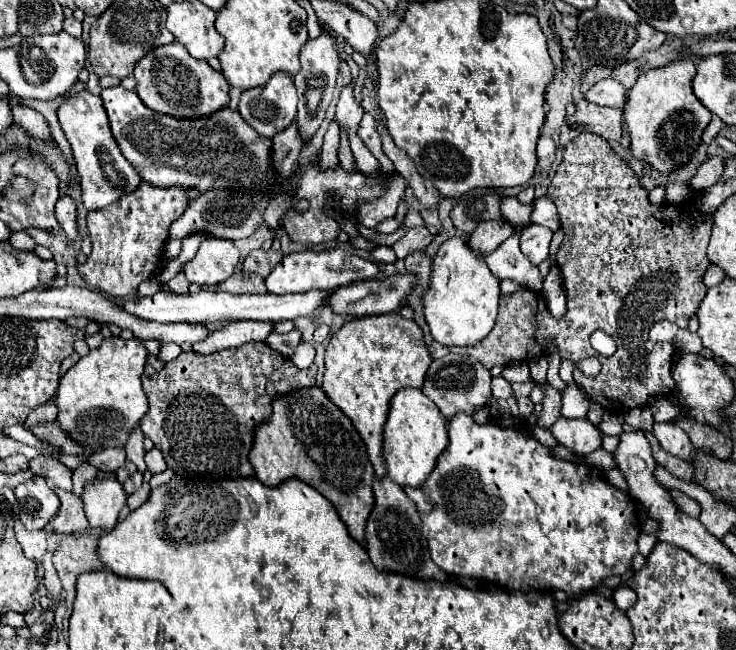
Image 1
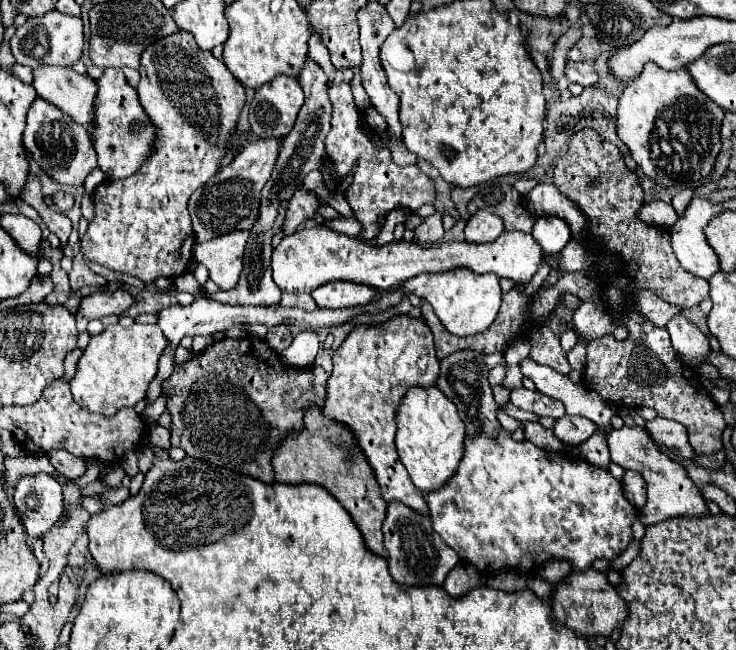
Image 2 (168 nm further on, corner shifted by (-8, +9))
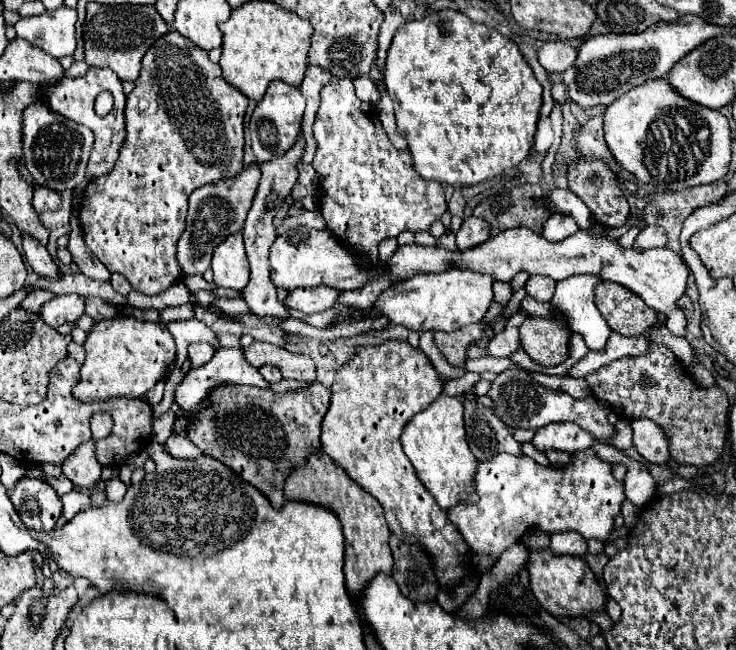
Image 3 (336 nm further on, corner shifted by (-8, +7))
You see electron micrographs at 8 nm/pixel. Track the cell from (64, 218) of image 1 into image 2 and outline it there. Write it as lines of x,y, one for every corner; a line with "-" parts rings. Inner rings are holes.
57,192
57,194
53,196
53,200
55,200
55,204
61,208
61,212
67,212
67,210
73,208
73,196
71,196
69,192

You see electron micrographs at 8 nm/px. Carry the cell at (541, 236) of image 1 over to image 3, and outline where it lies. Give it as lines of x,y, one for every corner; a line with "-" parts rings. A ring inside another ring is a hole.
553,214
545,228
543,228
543,236
549,240
549,242
561,242
565,238
569,238
571,234
575,234
579,230
577,222
571,218
571,216
565,216
565,214

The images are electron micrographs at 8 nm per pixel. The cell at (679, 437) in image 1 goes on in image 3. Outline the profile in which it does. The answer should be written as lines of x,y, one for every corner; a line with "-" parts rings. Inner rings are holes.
633,420
633,446
651,464
665,464
669,460
667,440
663,440
663,430
651,420

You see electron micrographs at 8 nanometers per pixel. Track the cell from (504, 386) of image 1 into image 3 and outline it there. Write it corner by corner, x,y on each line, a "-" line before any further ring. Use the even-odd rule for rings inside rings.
466,371
460,378
445,382
443,394
447,394
447,396
461,396
465,391
473,389
473,386
479,380
481,380
481,377
478,373

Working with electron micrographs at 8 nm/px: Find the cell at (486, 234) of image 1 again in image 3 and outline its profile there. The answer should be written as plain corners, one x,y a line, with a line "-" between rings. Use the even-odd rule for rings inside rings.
469,216
463,220
459,232
457,232
457,248
463,252
467,248
475,248
477,244
483,244
489,238
489,228
485,220
479,220
475,216

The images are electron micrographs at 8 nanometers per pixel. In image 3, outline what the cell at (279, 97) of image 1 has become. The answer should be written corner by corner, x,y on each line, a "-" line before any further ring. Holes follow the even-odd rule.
275,80
269,84
265,98
257,104
251,122
249,122
249,132
251,132
251,146
253,152
257,156
257,162
267,162
273,160
277,156
283,156
289,148
293,148
293,144
299,138
301,132
301,120
303,120
303,112
305,112
305,100
303,94
299,92
299,88
289,86
281,80

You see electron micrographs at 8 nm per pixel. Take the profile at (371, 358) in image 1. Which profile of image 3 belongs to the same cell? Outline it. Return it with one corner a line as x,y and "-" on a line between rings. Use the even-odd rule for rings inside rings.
399,340
357,348
357,354
337,370
331,390
331,406
321,424
323,452
383,506
385,520
397,538
423,546
433,560
441,590
453,590
467,576
477,578
479,572
465,566
471,548
453,524
447,528
447,512
433,502
433,496
419,482
399,442
409,418
425,410
443,390
431,360
421,350

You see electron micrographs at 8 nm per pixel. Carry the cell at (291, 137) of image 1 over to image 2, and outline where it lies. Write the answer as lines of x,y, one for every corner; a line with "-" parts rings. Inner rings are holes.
253,138
243,148
243,152
239,152
231,160
229,166
221,168
209,182
205,182
199,190
195,190
195,194
189,198
189,214
197,242
205,242
219,234
235,230
251,230
251,226
259,218
261,190
271,178
271,172
279,158
279,150
281,150
279,138
267,138
267,140

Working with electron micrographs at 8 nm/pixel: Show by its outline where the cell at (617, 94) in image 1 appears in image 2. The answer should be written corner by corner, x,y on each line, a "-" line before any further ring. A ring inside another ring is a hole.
569,62
567,78
569,78
569,82
581,84
583,88
595,86
595,84
599,82
599,76
597,76
597,72
591,68
589,62
577,62
577,64
571,64
571,62

